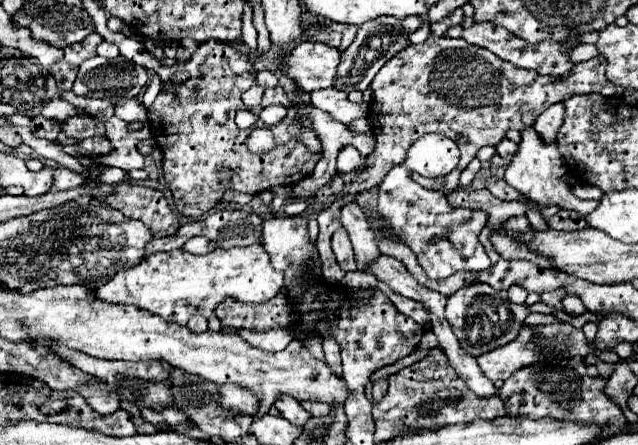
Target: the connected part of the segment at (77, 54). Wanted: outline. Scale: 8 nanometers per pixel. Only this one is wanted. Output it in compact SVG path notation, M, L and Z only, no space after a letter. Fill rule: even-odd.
M90 33L84 41L72 43L72 45L68 45L68 49L64 49L64 61L78 67L78 65L82 65L82 61L96 55L96 47L100 43L102 43L102 37L98 33Z

